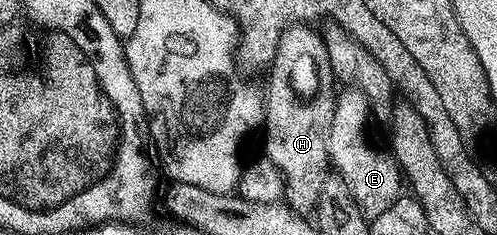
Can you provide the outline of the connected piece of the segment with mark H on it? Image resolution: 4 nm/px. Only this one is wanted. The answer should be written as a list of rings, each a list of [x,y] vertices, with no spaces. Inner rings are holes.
[[[292,24],[283,31],[275,59],[271,62],[267,78],[267,92],[265,91],[265,105],[263,107],[262,153],[281,172],[283,177],[283,198],[291,209],[307,216],[315,209],[321,196],[321,188],[329,177],[332,169],[327,137],[329,128],[333,124],[335,99],[337,97],[337,81],[331,70],[330,58],[327,55],[325,38],[317,34],[315,29],[305,24]],[[302,86],[311,86],[311,94],[303,95]]]

